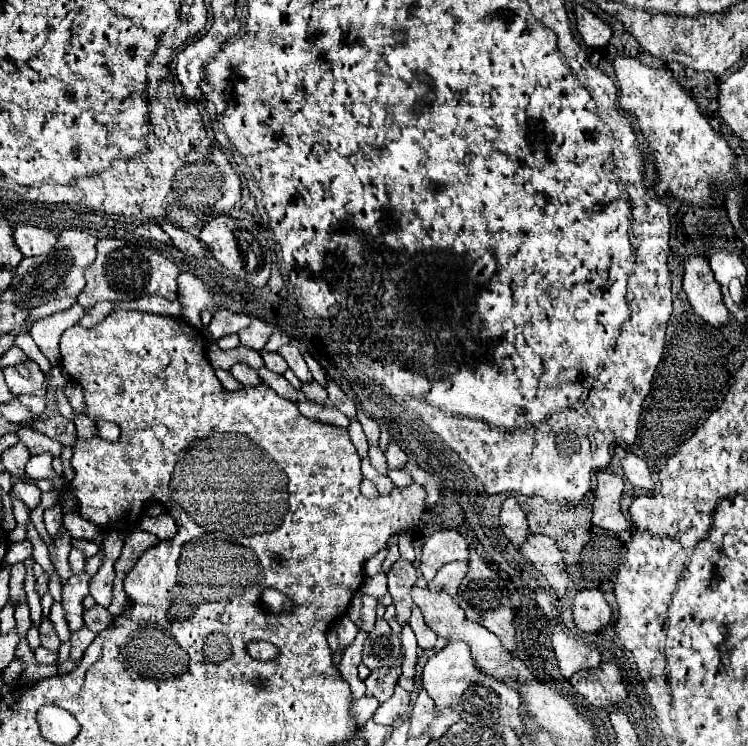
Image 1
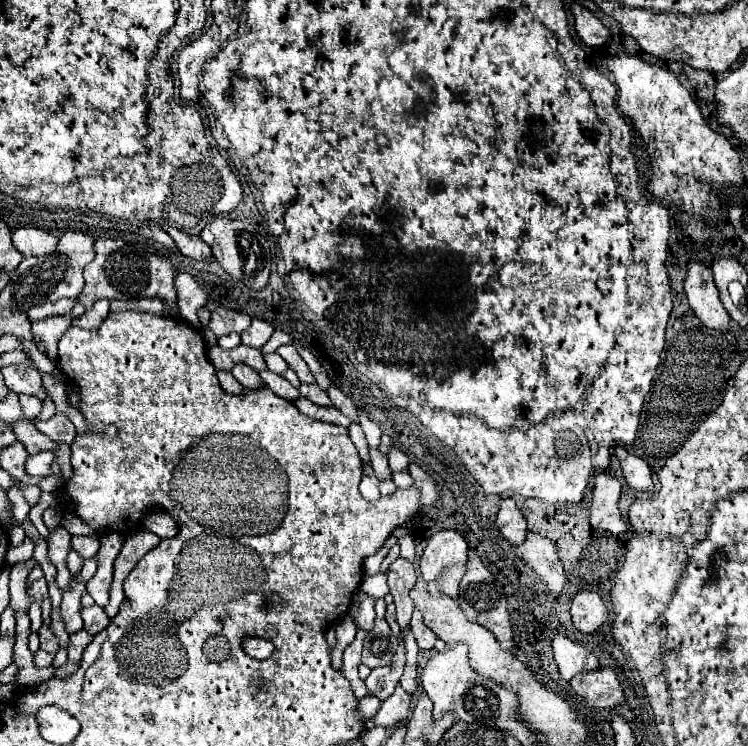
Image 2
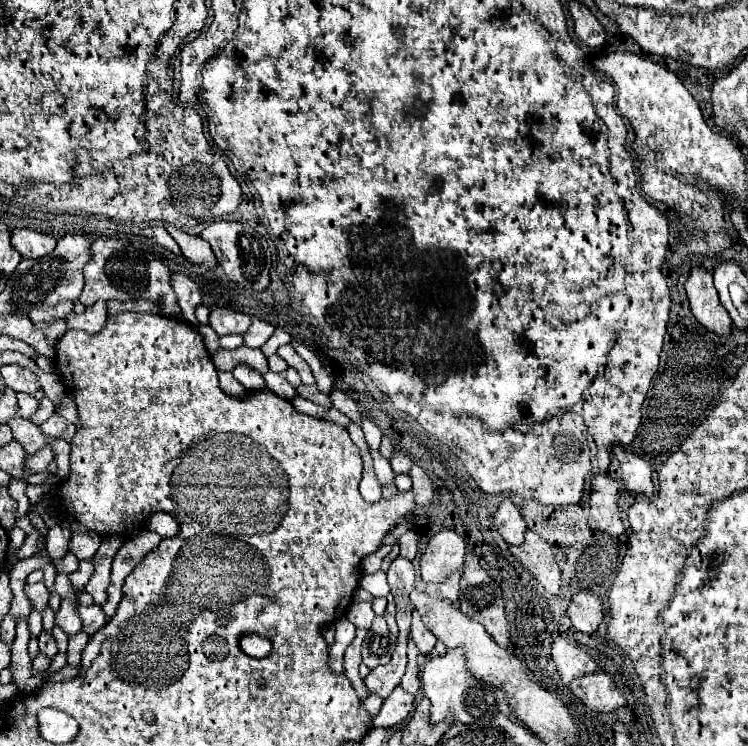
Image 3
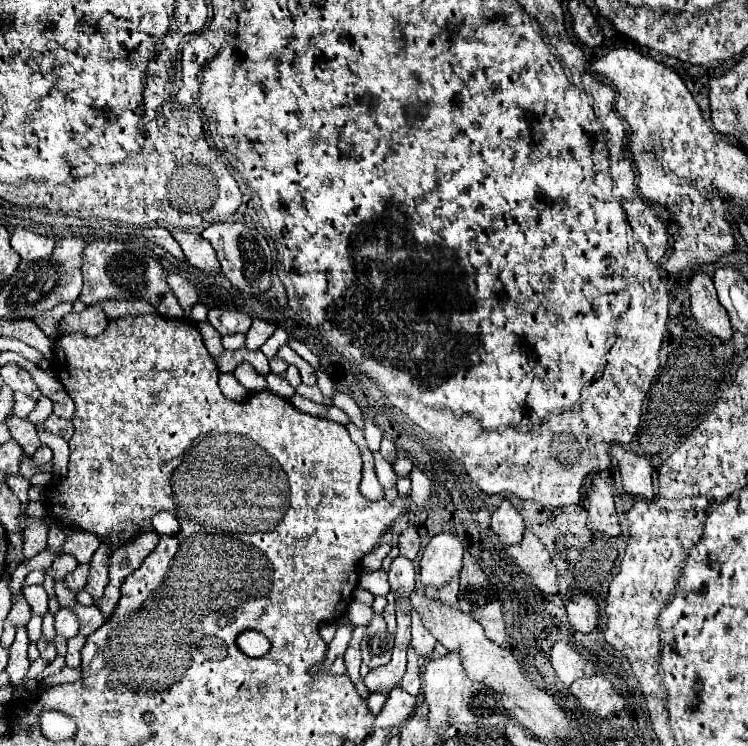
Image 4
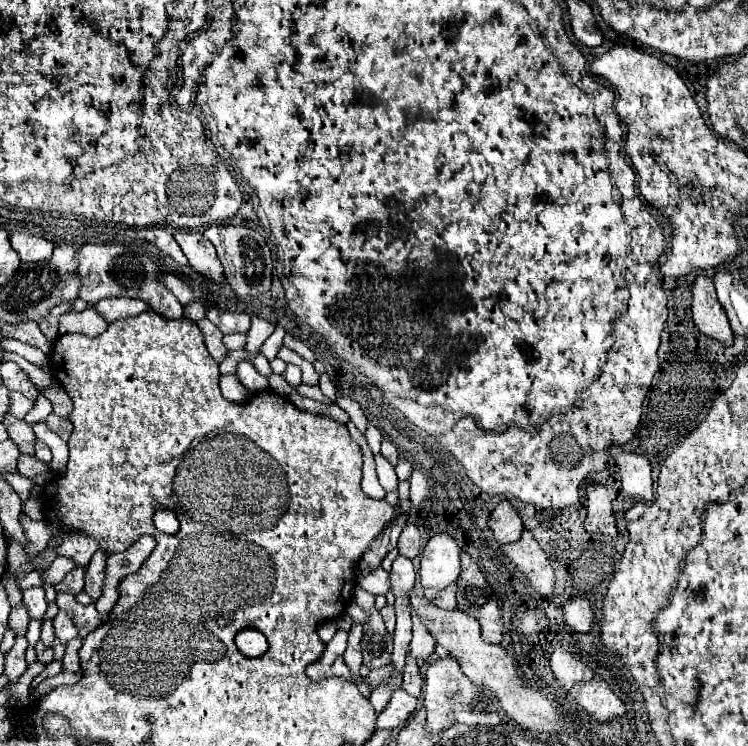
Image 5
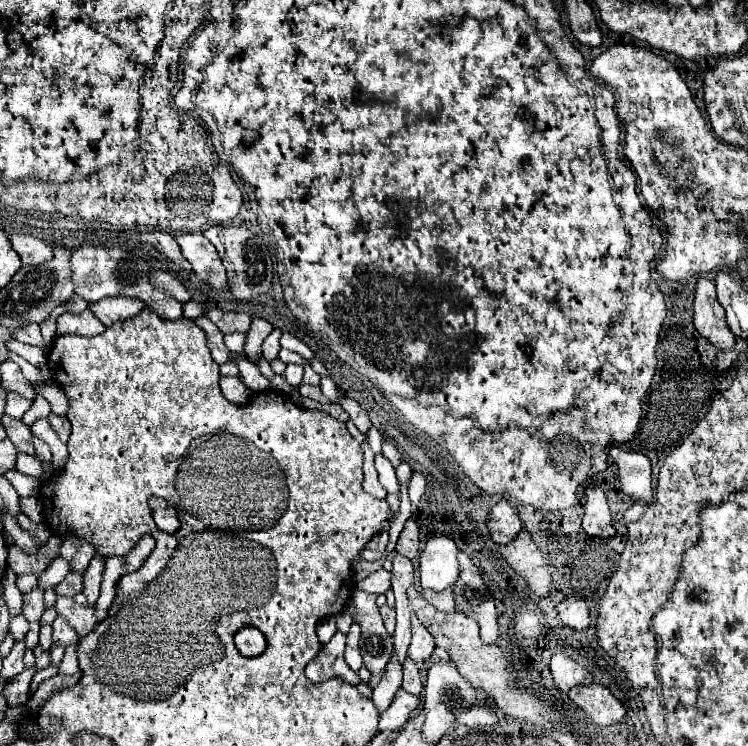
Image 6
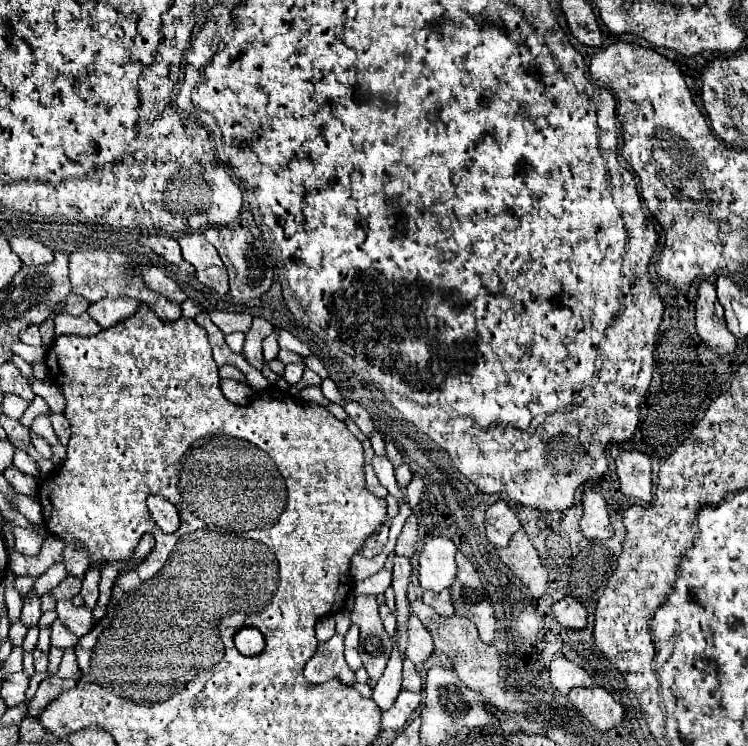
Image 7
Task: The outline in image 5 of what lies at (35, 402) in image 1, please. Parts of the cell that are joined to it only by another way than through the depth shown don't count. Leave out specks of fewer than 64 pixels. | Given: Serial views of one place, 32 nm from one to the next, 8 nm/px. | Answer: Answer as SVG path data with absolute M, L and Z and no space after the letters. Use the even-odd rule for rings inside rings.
M12 392L12 404L10 404L8 414L16 416L16 418L24 418L26 412L28 412L32 406L34 406L32 400L28 400L26 396L22 396L20 392Z

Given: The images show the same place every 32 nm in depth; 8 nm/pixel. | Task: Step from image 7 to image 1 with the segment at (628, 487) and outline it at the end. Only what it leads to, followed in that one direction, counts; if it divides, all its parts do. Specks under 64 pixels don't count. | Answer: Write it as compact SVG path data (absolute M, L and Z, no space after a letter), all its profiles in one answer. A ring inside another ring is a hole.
M628 454L624 460L622 460L622 468L624 468L624 476L626 480L634 486L634 488L642 488L646 492L652 492L654 490L654 482L650 478L650 468L648 464L634 456L634 454Z

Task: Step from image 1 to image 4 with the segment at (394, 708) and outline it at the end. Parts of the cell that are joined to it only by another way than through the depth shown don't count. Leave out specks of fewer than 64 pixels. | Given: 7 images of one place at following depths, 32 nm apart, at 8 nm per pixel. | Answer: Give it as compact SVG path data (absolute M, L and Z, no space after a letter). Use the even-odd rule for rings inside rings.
M394 688L390 692L390 698L384 704L382 712L376 716L376 724L374 726L376 728L396 728L396 726L400 726L414 712L416 704L418 702L416 702L414 696L410 696L402 688Z

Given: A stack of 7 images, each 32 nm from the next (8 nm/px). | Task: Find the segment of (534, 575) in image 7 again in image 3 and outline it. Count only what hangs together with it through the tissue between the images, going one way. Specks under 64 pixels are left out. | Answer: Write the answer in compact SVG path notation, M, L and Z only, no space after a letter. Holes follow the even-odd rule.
M526 530L524 542L520 546L512 546L510 552L548 592L560 590L560 568L552 566L552 548L538 534Z

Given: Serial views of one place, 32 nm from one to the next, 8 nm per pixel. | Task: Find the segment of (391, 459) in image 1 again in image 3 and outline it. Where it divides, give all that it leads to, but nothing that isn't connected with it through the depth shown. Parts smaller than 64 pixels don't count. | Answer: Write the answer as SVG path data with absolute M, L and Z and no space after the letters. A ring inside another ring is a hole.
M394 452L390 464L392 464L392 470L394 470L396 474L408 474L410 468L412 468L412 460L410 460L408 456L400 454L400 452Z

